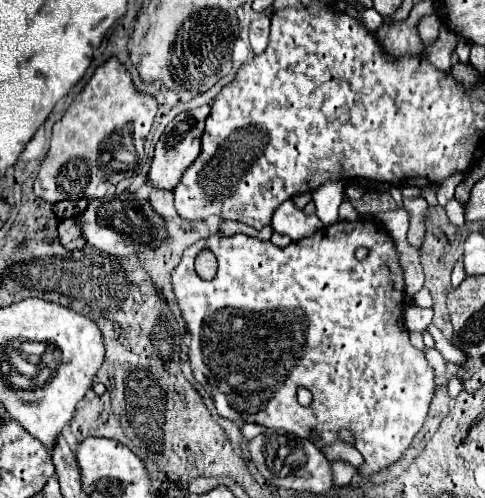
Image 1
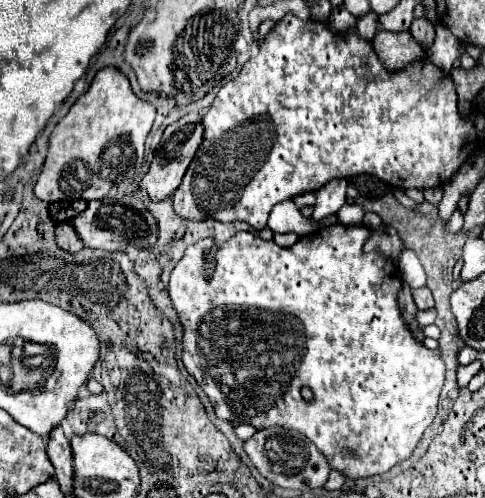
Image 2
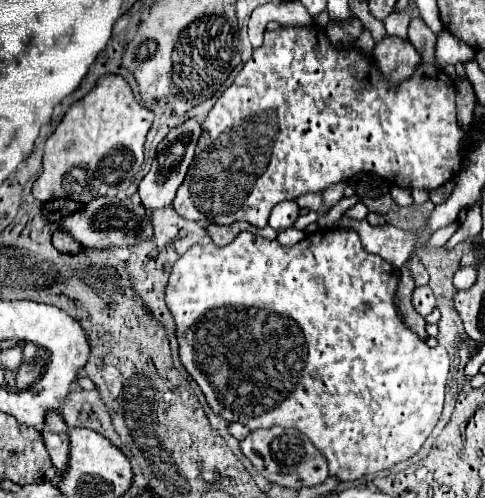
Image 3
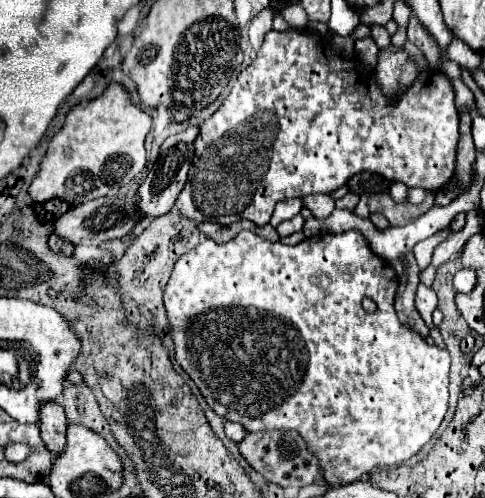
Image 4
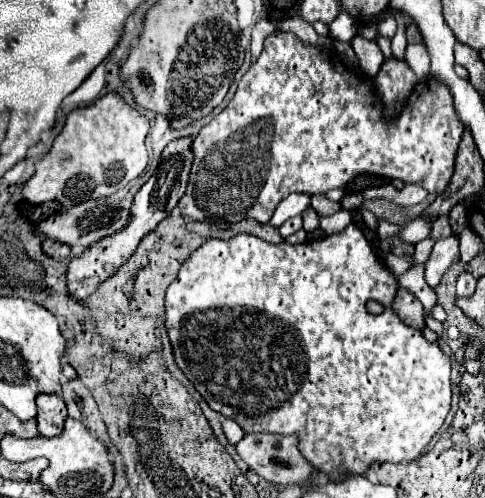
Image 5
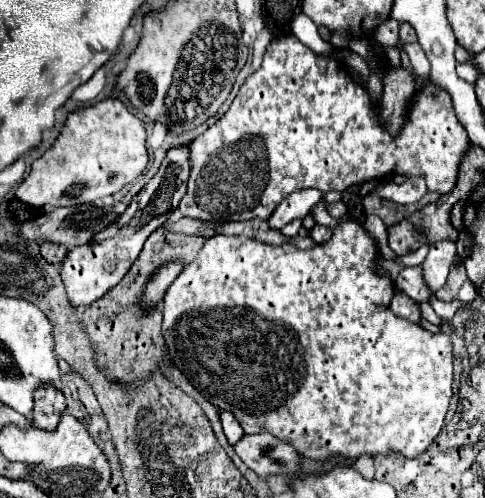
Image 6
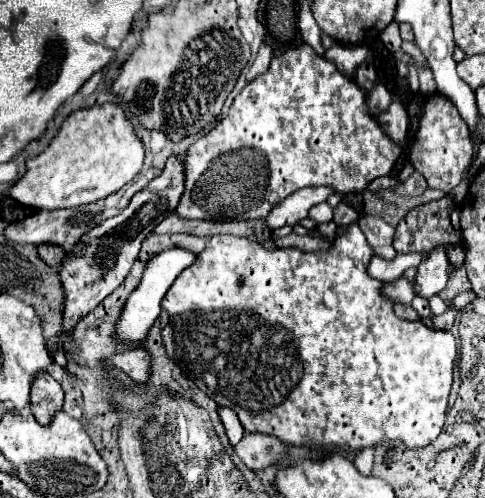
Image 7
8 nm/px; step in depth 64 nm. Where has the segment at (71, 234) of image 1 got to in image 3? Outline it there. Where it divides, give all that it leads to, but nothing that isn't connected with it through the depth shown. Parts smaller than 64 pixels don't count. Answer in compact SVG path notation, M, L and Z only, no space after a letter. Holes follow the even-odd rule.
M58 228L52 236L52 244L58 248L58 252L64 252L64 254L80 254L82 252L82 244L76 242L66 230Z

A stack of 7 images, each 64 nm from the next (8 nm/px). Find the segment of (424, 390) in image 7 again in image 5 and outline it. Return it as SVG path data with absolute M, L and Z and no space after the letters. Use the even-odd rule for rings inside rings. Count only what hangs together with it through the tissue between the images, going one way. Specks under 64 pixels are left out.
M350 224L344 232L306 240L304 244L270 244L252 234L236 234L230 240L206 240L200 248L188 256L176 280L166 290L166 330L174 348L174 360L186 378L204 396L208 406L238 422L244 432L274 432L274 434L298 434L300 450L314 464L316 470L328 476L332 482L342 482L348 476L362 476L374 462L412 462L428 446L432 436L440 430L450 410L450 356L444 356L438 344L430 344L420 330L406 326L392 310L392 302L398 290L398 280L384 266L374 252L362 228ZM376 300L384 306L380 314L368 314L366 302Z

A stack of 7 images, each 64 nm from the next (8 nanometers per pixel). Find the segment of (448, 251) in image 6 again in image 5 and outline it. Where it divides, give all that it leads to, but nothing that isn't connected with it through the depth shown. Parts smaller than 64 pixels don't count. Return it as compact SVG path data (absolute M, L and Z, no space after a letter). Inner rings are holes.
M456 234L448 236L444 240L438 240L434 244L432 256L430 256L428 264L426 264L426 274L424 274L428 286L434 288L440 282L442 274L446 272L446 268L454 262L454 258L458 254L458 248L460 248L460 240L458 240Z

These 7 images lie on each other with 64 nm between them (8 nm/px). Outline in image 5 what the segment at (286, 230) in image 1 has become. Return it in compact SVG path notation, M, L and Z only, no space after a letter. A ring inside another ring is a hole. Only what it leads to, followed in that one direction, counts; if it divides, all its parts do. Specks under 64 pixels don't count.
M292 194L292 196L284 198L284 200L276 206L270 224L272 224L274 228L278 228L278 226L280 226L282 222L286 222L288 218L302 214L308 206L310 206L310 196L304 196L304 194Z

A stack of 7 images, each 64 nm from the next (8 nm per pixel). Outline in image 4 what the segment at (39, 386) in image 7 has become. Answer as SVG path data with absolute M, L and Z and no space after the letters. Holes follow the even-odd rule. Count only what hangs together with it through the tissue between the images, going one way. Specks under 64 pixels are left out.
M52 402L42 404L42 408L40 408L40 436L52 454L64 452L66 428L68 428L68 420L64 416L64 410Z

